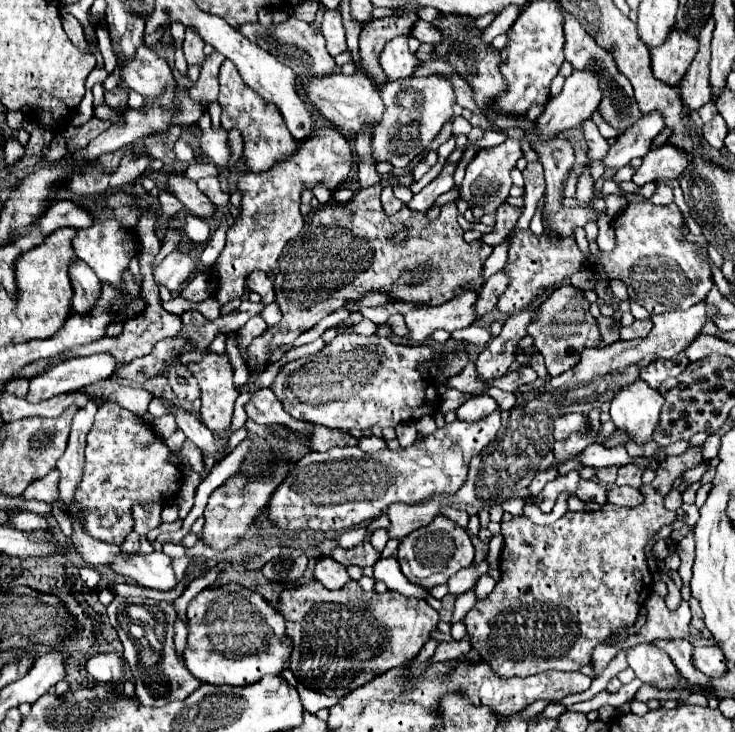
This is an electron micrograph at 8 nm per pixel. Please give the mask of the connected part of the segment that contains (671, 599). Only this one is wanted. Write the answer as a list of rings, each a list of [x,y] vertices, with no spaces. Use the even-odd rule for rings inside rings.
[[[657,570],[656,572],[668,587],[668,595],[665,599],[666,606],[670,611],[675,611],[682,601],[681,592],[668,575],[660,570]]]

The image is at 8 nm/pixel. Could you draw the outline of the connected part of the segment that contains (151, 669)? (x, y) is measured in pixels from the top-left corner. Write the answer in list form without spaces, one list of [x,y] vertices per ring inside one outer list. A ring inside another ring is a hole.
[[[116,597],[108,605],[108,617],[110,617],[112,627],[118,631],[120,641],[124,645],[124,659],[128,661],[128,665],[132,669],[132,677],[136,683],[136,695],[148,707],[162,707],[166,703],[186,699],[192,691],[196,691],[200,687],[202,681],[192,677],[192,673],[186,671],[184,663],[178,661],[178,657],[174,653],[176,611],[174,611],[172,603],[164,601],[164,605],[162,603],[150,603],[148,605],[150,615],[154,619],[154,625],[148,625],[144,621],[134,621],[128,613],[130,605],[132,603],[128,603],[128,599]],[[128,639],[130,639],[130,645],[128,645]]]

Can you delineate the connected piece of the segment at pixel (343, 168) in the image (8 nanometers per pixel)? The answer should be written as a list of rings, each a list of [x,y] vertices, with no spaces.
[[[320,125],[314,127],[312,135],[300,143],[294,155],[274,165],[268,173],[242,173],[238,177],[236,189],[242,193],[240,215],[228,229],[226,247],[214,265],[220,281],[216,289],[216,299],[220,301],[220,305],[242,297],[244,277],[248,273],[256,269],[270,273],[276,267],[276,261],[286,243],[304,229],[300,213],[302,189],[314,189],[316,185],[324,185],[334,191],[348,179],[352,167],[352,139],[340,133],[340,129],[336,129],[334,125]]]

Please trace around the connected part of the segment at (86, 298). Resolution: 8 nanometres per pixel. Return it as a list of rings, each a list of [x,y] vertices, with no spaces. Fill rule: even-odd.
[[[82,261],[72,263],[70,269],[70,277],[72,277],[72,287],[74,287],[74,299],[72,299],[72,307],[78,315],[90,315],[92,307],[96,305],[96,301],[100,299],[102,293],[102,285],[100,279],[96,277],[96,273],[92,273],[92,269],[88,269],[88,265],[84,265]]]

